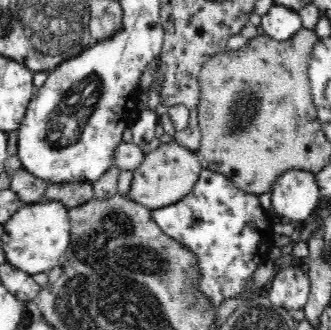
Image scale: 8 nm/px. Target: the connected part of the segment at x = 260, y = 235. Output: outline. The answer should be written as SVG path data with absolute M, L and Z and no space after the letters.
M203 168L192 192L176 204L151 211L162 232L195 254L199 279L195 287L213 308L244 292L251 292L252 278L274 248L274 223L260 204L259 195L240 190L231 179Z

